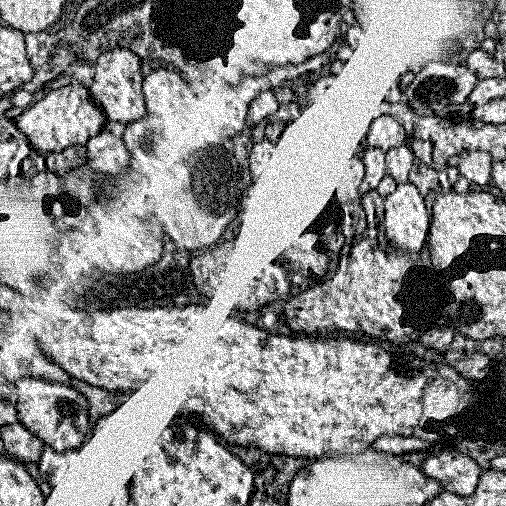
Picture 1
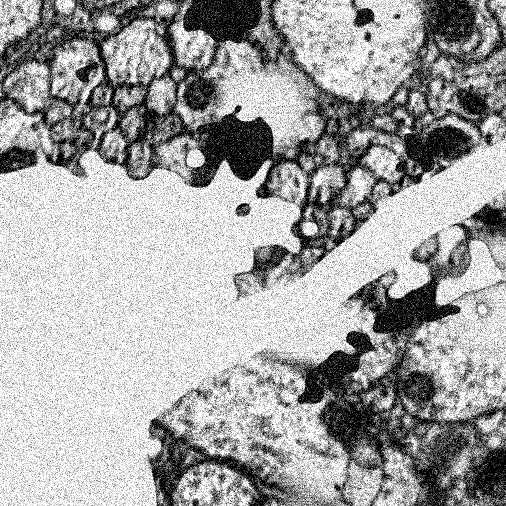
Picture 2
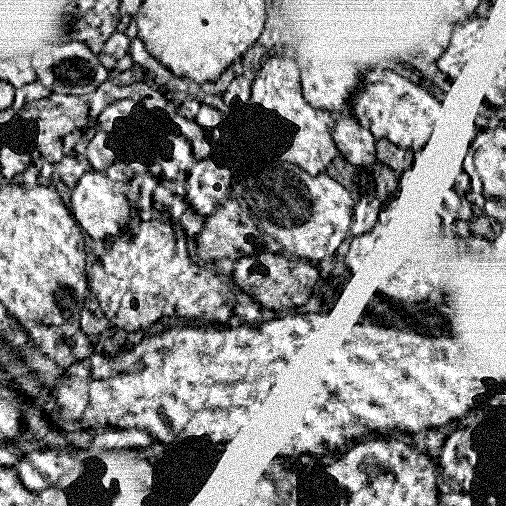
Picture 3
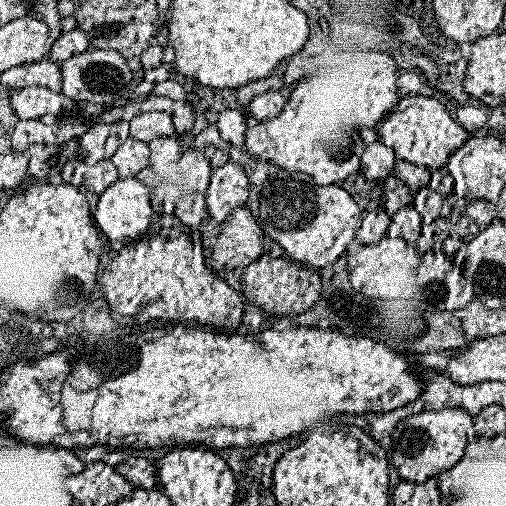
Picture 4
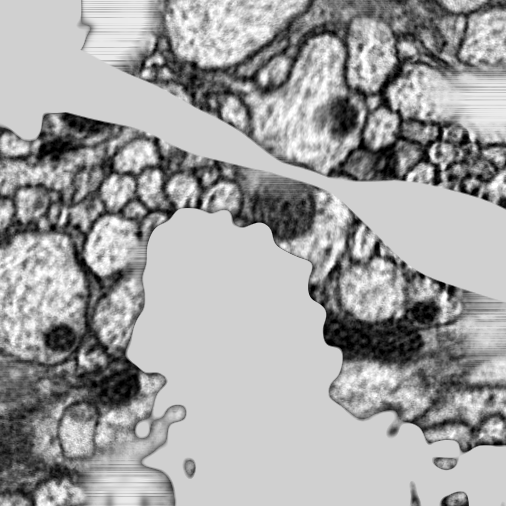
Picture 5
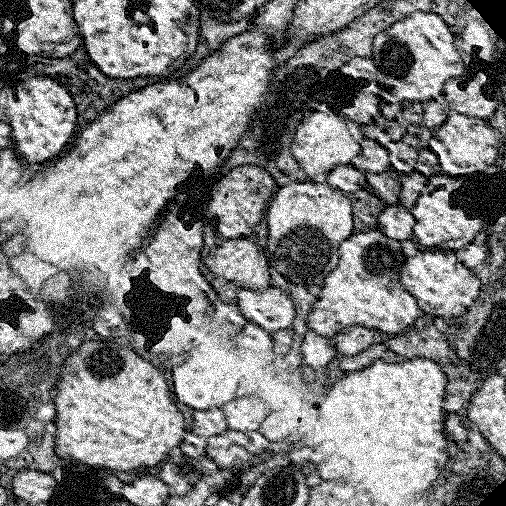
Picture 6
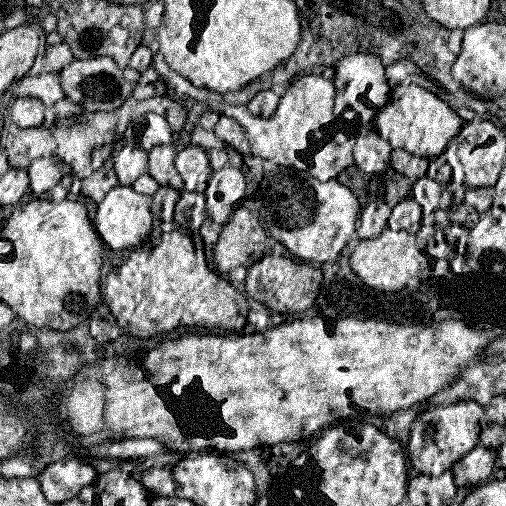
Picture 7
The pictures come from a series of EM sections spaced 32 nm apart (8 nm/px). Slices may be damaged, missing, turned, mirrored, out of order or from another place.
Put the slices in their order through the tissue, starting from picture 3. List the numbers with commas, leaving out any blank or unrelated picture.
3, 7, 1, 5, 2, 4, 6

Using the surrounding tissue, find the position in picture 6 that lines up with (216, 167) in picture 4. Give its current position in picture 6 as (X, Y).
(276, 332)

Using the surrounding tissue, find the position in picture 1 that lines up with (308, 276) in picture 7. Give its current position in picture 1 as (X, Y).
(203, 264)

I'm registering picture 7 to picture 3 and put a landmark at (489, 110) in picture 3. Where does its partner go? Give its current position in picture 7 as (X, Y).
(476, 103)

